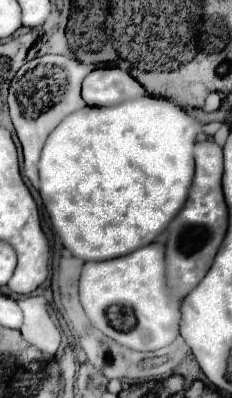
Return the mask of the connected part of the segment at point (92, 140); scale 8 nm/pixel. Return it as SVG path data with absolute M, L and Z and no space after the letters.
M145 95L145 97L131 99L131 101L125 101L119 105L111 105L111 107L83 107L81 111L75 111L71 117L65 117L55 127L51 137L47 139L41 161L39 161L39 177L41 177L39 193L43 199L45 211L51 219L53 233L63 241L65 249L69 249L75 257L79 257L83 261L107 261L107 259L129 255L131 251L137 251L139 247L153 243L169 227L169 223L181 211L181 207L189 195L189 189L193 183L193 173L195 173L193 151L195 151L195 141L197 141L199 129L201 129L201 123L197 119L193 119L191 115L187 115L187 111L183 111L177 103L163 99L163 97L153 97L153 95Z

